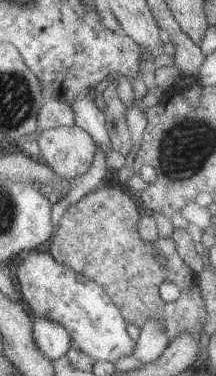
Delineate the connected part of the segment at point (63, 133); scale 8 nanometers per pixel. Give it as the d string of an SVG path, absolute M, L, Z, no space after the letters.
M60 126L40 132L37 137L37 143L41 152L40 161L54 168L62 177L67 180L75 180L84 175L96 157L97 145L95 141L78 126Z

